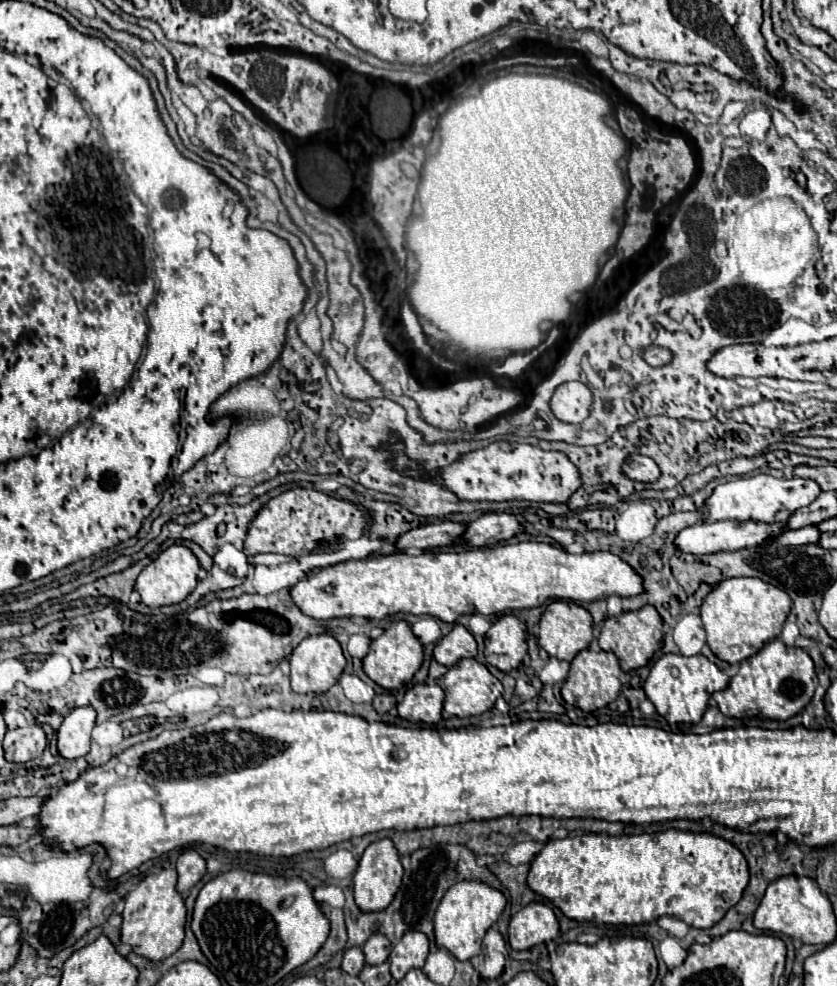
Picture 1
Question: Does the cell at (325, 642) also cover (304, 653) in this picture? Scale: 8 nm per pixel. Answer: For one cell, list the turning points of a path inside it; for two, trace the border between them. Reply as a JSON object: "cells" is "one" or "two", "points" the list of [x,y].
{"cells":"one","points":[[314,645]]}

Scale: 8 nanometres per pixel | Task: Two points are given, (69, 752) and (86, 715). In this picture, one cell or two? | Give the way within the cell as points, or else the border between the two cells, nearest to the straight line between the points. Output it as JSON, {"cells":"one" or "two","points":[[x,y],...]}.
{"cells":"one","points":[[72,749],[74,725]]}

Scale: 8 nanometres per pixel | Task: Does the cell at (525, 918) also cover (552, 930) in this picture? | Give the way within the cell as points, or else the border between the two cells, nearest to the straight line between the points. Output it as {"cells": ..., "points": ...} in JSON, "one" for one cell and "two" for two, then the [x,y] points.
{"cells":"one","points":[[542,927]]}

